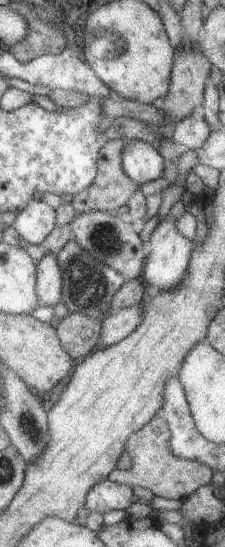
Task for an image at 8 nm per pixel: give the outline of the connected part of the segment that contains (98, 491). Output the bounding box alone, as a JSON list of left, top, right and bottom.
[83,479,138,515]

